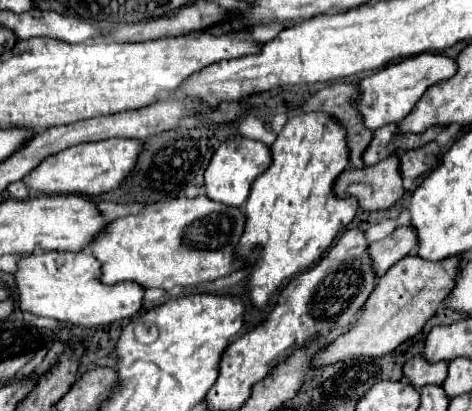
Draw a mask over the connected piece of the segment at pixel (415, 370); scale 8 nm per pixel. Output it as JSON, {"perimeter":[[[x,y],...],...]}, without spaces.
{"perimeter":[[[417,355],[417,357],[413,357],[411,361],[405,363],[403,375],[409,379],[411,385],[421,389],[429,383],[439,383],[441,385],[447,377],[447,367],[449,367],[449,363],[445,363],[445,361],[429,363],[423,355]]]}

